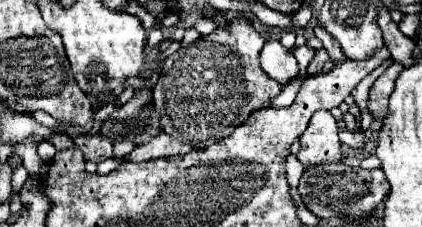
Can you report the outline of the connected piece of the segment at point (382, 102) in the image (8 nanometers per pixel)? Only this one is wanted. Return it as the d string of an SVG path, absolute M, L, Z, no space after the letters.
M393 63L369 89L369 99L367 99L367 107L373 119L383 121L383 117L387 115L387 101L395 89L395 79L399 77L399 73L403 71L401 63Z

